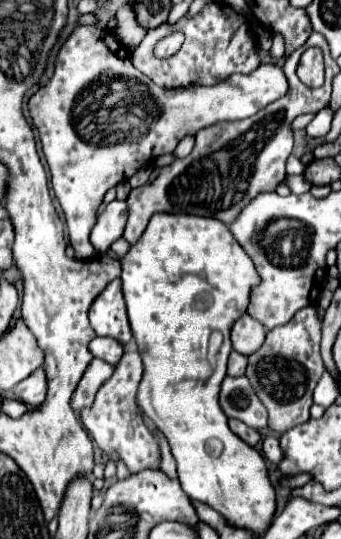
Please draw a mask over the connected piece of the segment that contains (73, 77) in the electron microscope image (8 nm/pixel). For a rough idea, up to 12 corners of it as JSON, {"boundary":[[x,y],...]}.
{"boundary":[[78,27],[28,103],[76,259],[110,187],[280,99],[276,63],[162,89]]}

